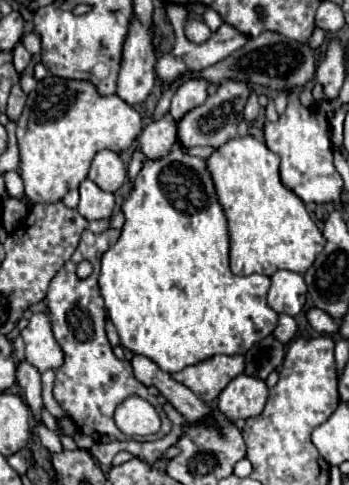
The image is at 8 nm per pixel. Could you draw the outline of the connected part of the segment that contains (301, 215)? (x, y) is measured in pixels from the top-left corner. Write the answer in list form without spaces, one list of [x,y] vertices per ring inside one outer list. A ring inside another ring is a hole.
[[[243,136],[223,144],[207,164],[229,220],[231,272],[241,276],[253,272],[271,276],[277,270],[305,274],[323,250],[325,238],[311,220],[303,200],[281,182],[279,156],[273,154],[265,142]]]

